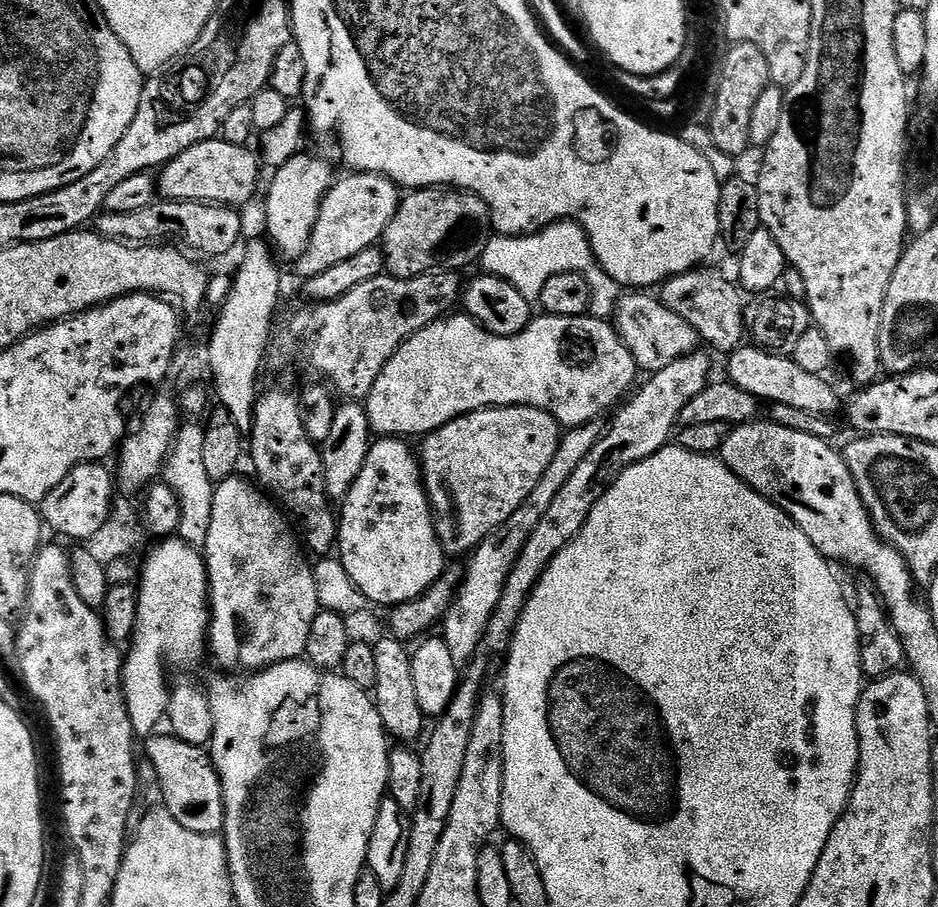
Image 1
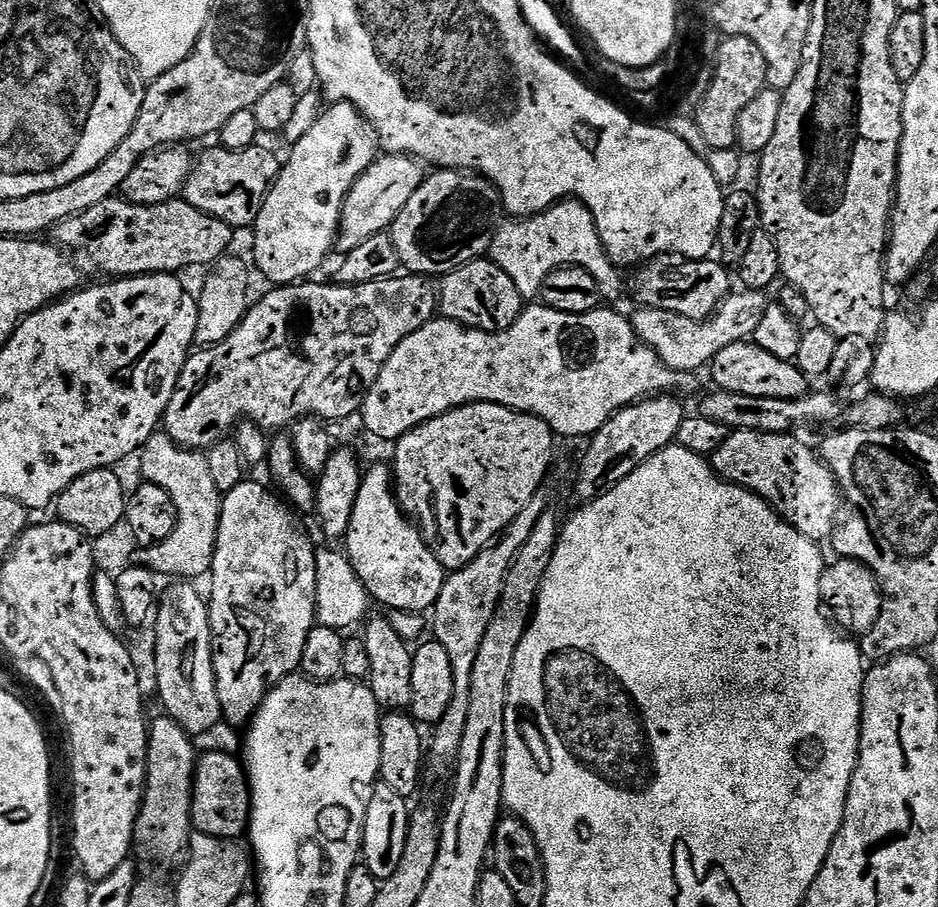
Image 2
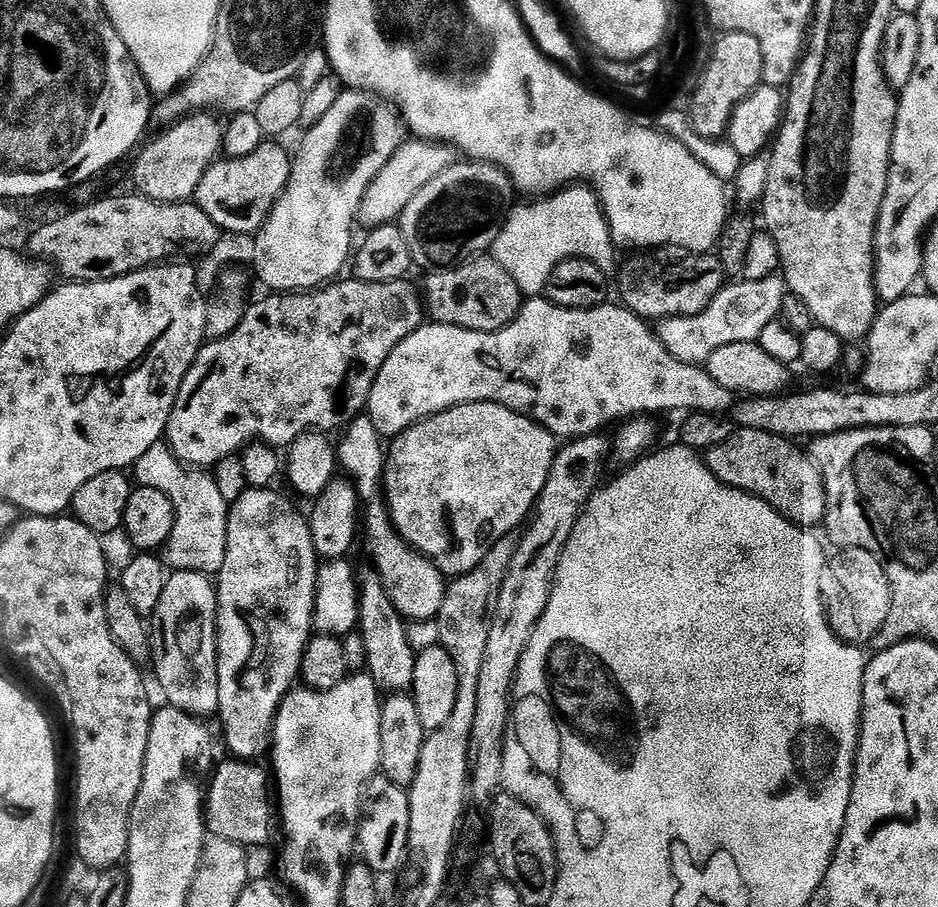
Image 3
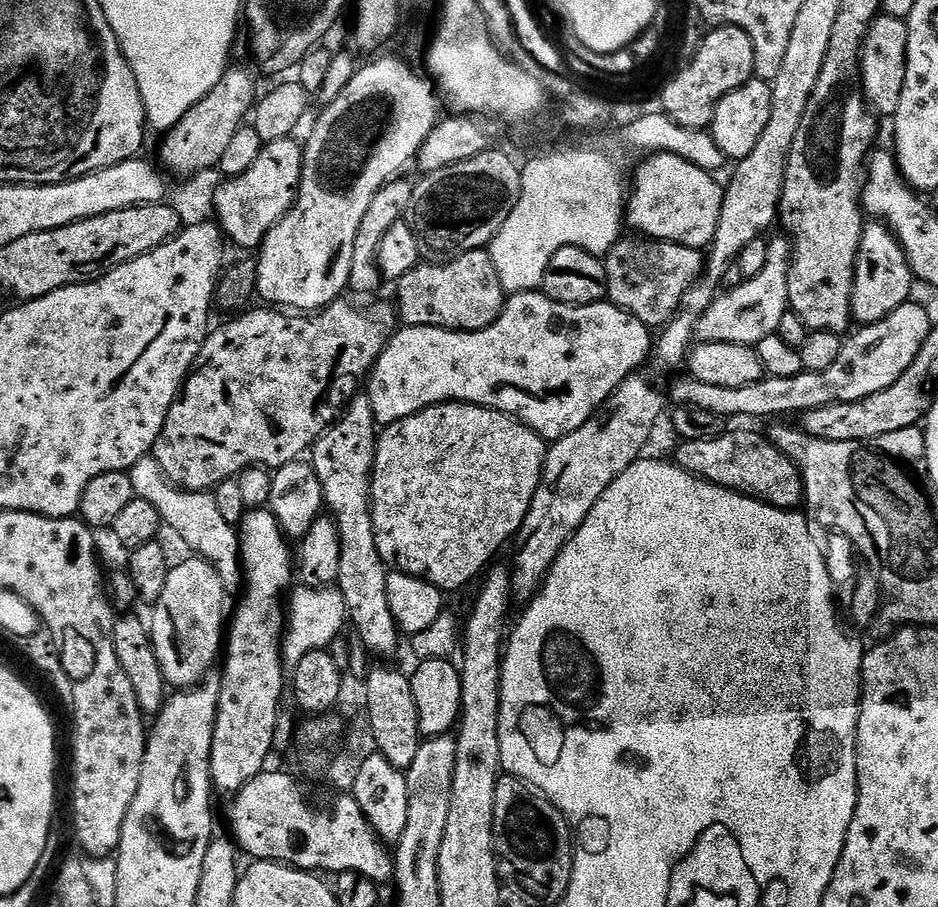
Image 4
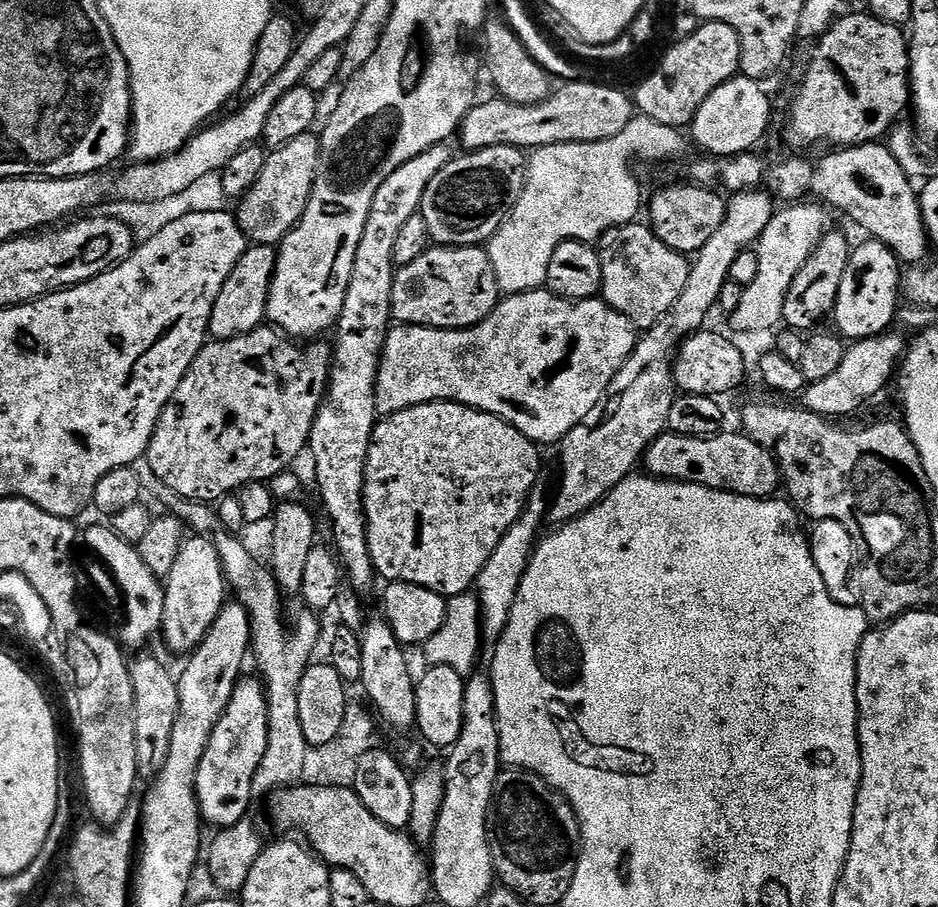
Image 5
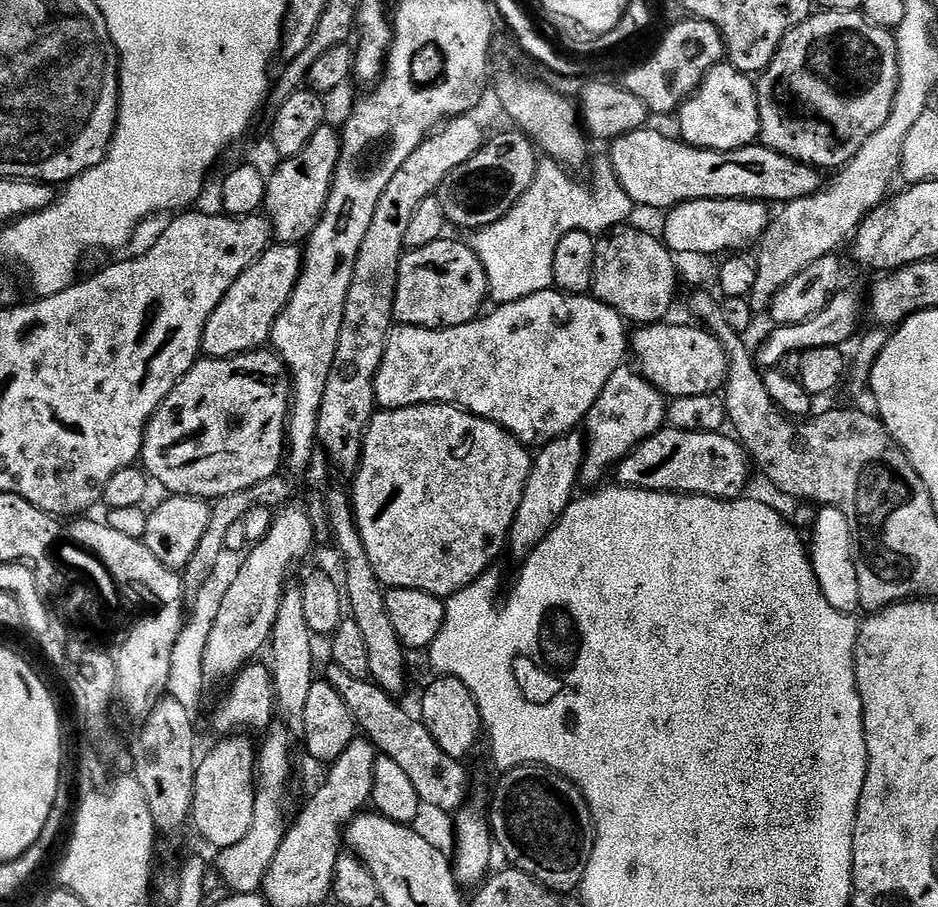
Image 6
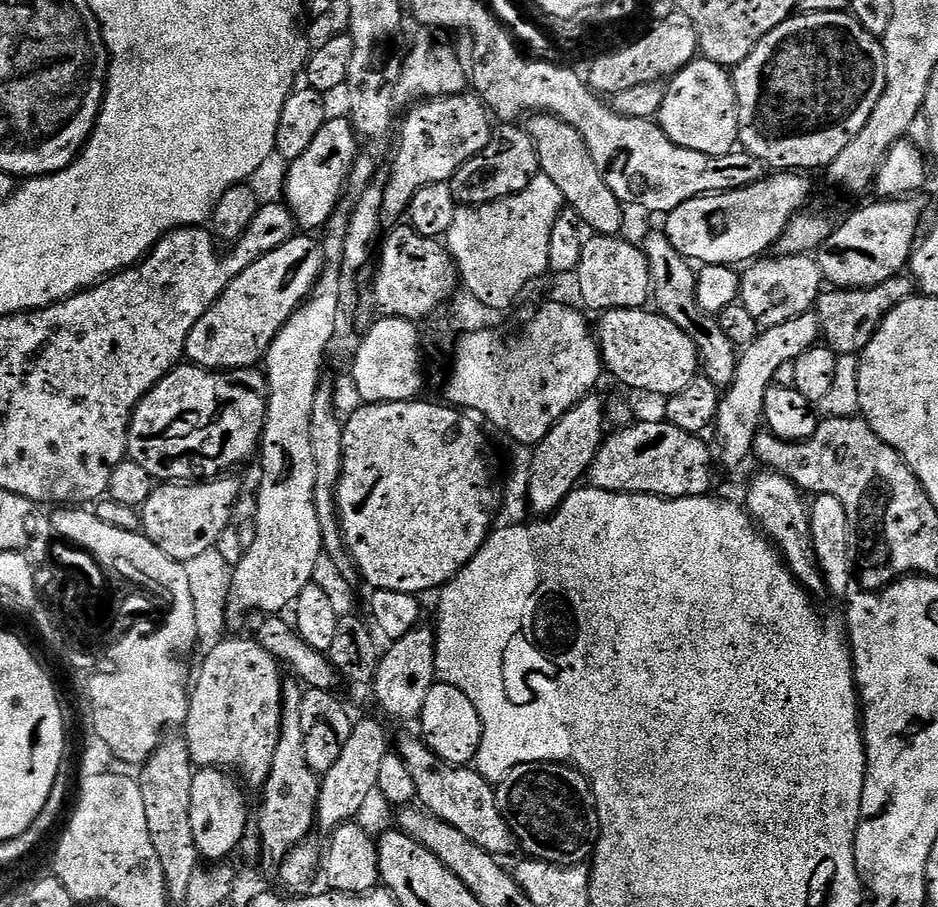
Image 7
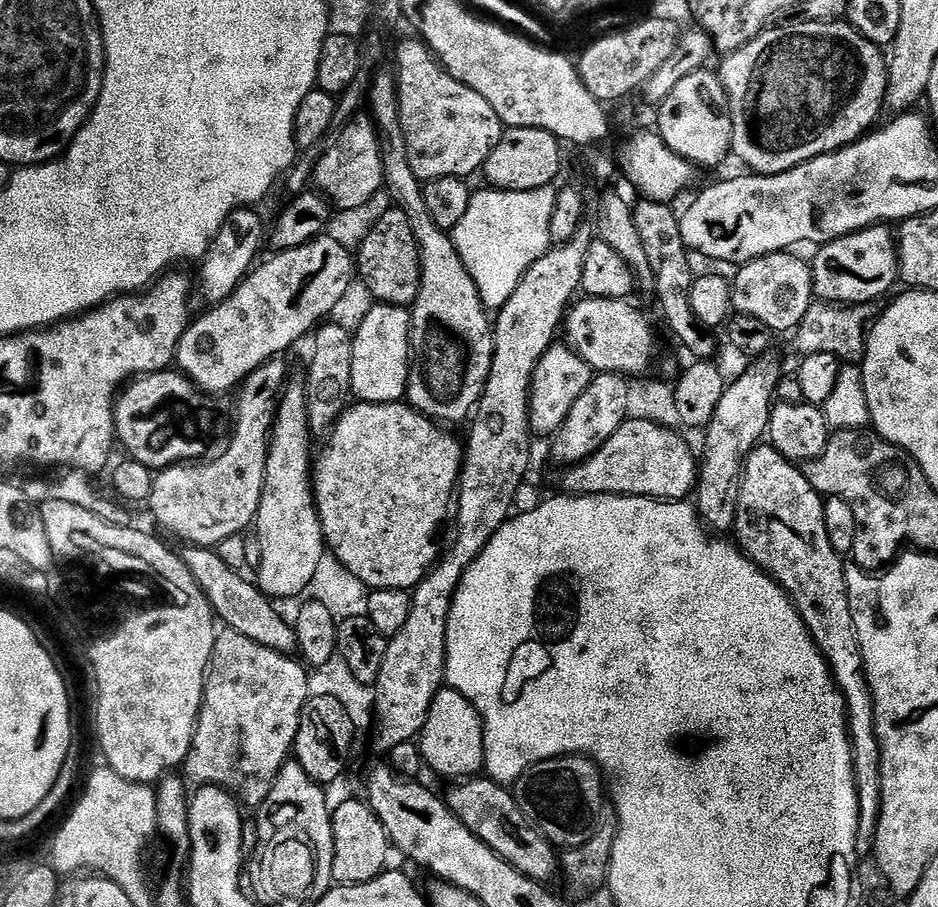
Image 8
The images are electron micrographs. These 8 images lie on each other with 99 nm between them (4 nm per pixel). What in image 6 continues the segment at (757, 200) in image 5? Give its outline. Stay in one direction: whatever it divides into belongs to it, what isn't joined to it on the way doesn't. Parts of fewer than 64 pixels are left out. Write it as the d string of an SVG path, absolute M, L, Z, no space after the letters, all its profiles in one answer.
M622 366L618 370L614 370L614 374L610 374L602 394L598 394L594 406L588 411L586 417L586 429L588 428L588 432L586 431L586 443L584 445L584 465L580 471L581 485L599 485L601 483L599 480L607 472L609 475L616 465L626 458L626 454L630 454L630 450L634 450L643 440L650 438L655 432L659 432L661 428L665 427L666 397L664 393L658 391L650 381L644 379L639 371L633 370L631 367L629 368L628 366Z

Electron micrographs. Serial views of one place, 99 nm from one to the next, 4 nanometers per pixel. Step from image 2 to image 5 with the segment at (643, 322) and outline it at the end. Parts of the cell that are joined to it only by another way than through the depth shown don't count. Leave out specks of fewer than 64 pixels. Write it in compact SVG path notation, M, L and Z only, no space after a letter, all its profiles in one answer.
M796 202L773 215L770 226L766 226L754 245L756 257L760 260L758 278L745 287L741 305L730 316L730 322L738 331L768 332L771 328L781 327L786 294L790 294L790 286L794 278L798 278L798 270L806 266L820 239L828 235L828 215L829 209L816 202Z

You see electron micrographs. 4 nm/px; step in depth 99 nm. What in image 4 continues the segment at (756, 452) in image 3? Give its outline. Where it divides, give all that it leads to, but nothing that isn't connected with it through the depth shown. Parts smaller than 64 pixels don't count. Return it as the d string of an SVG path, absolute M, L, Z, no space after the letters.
M729 430L724 435L713 440L703 440L702 442L683 441L679 445L674 456L674 463L682 470L686 470L691 476L699 476L701 480L706 480L710 484L717 484L719 488L729 488L731 492L740 492L743 496L749 496L755 500L760 500L763 504L769 504L775 508L787 508L796 510L801 507L804 498L804 483L800 477L800 471L782 454L782 450L775 448L767 435L756 432L735 432Z

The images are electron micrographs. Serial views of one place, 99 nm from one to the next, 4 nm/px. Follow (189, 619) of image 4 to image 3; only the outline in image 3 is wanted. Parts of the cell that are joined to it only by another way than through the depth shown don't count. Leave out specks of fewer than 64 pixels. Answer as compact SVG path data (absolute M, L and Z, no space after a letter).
M173 571L152 617L156 680L171 708L201 718L218 711L215 583L200 572Z

